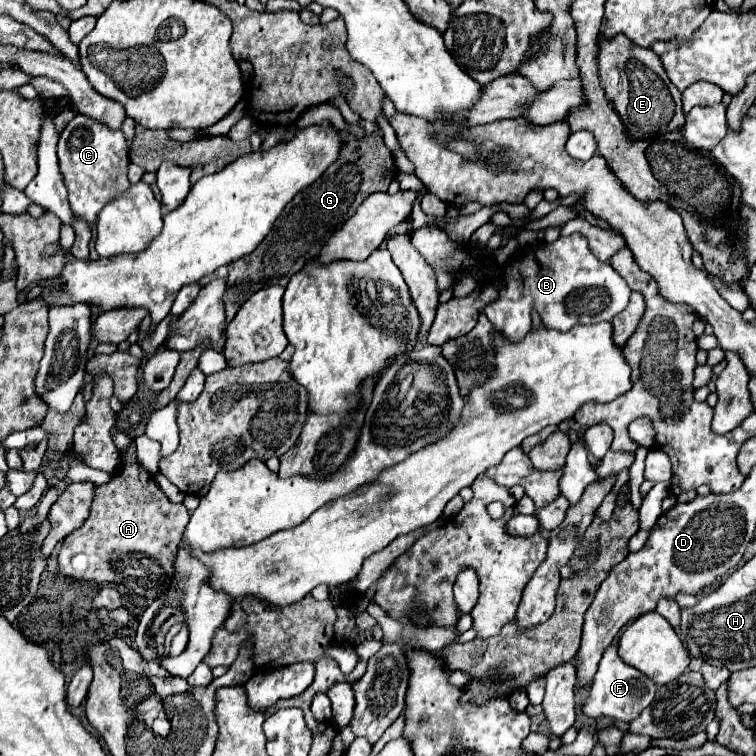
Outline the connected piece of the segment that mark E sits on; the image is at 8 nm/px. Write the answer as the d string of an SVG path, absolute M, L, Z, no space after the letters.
M618 35L614 39L600 39L598 69L606 97L620 115L628 139L640 141L654 133L670 133L684 127L680 91L670 83L656 53L636 47L624 35Z

